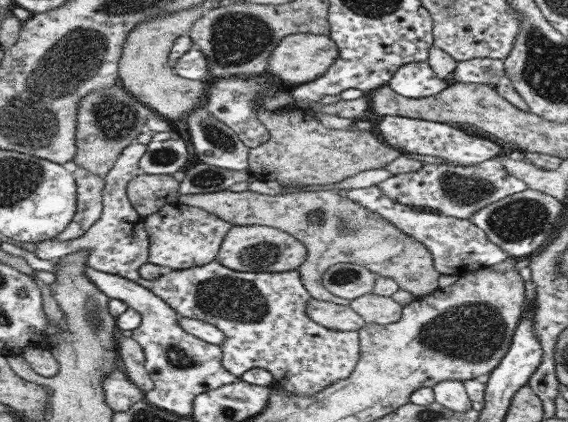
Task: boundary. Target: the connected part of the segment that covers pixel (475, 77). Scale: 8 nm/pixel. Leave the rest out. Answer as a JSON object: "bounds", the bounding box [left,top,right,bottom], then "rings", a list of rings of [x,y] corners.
{"bounds":[451,57,530,112],"rings":[[[487,57],[458,62],[451,74],[455,83],[482,83],[491,86],[503,99],[518,107],[521,112],[530,112],[530,107],[517,93],[506,76],[504,60]]]}

